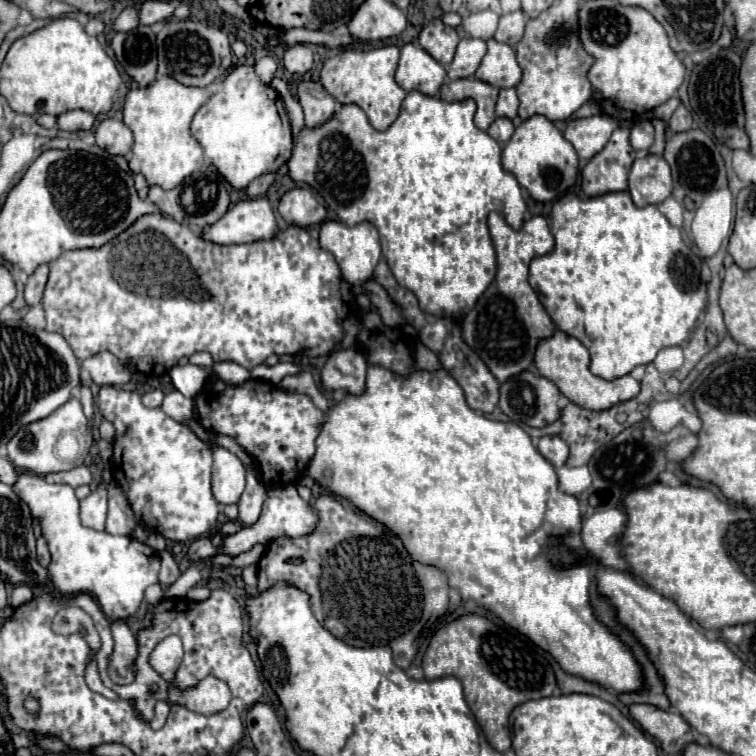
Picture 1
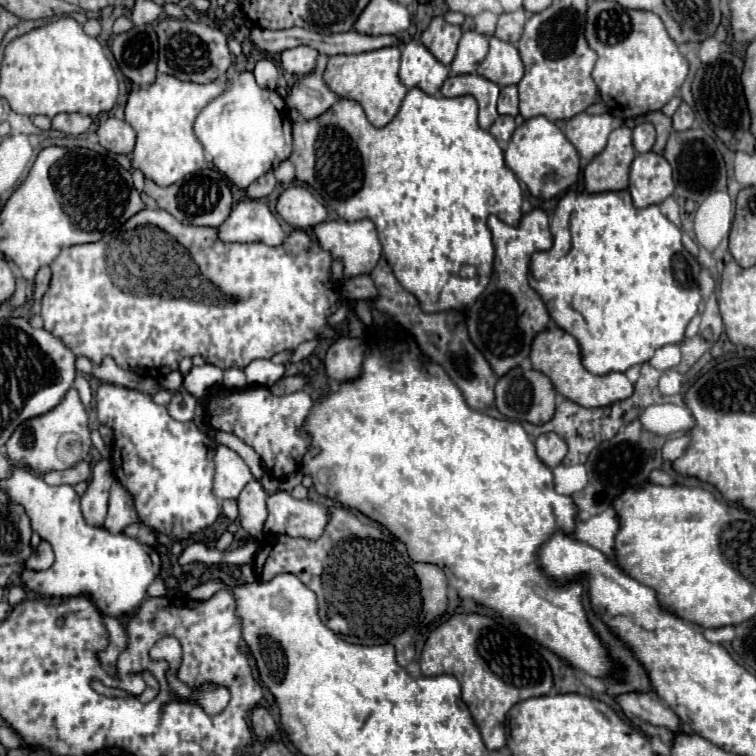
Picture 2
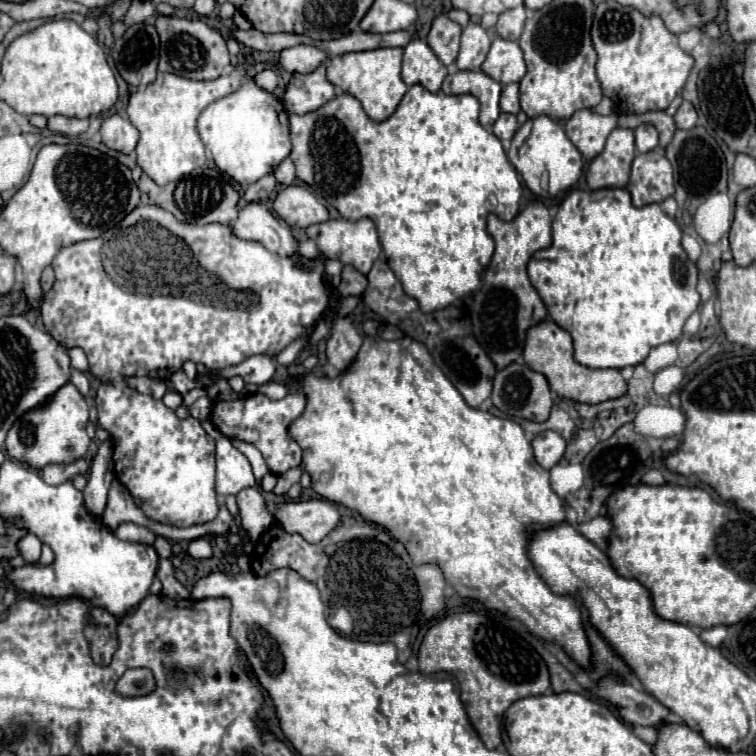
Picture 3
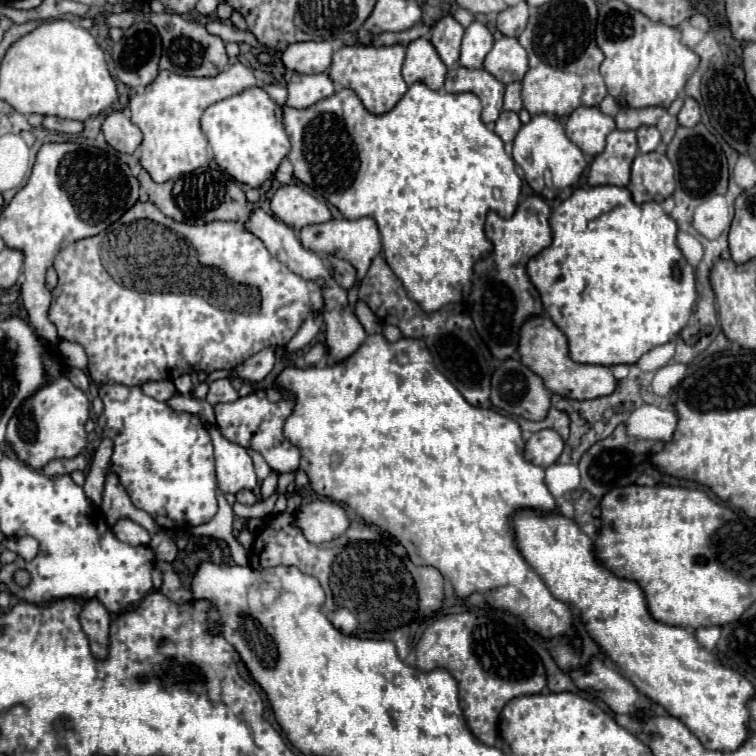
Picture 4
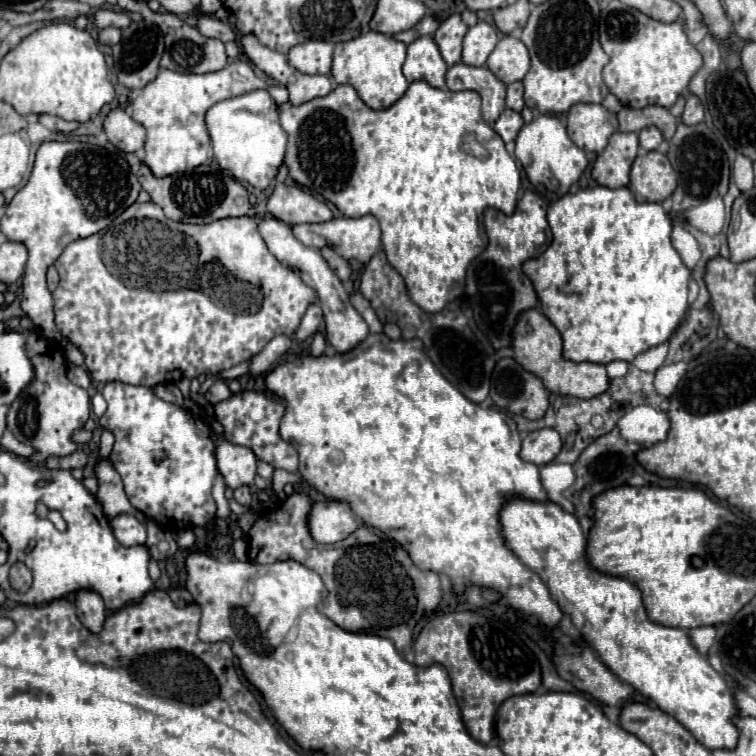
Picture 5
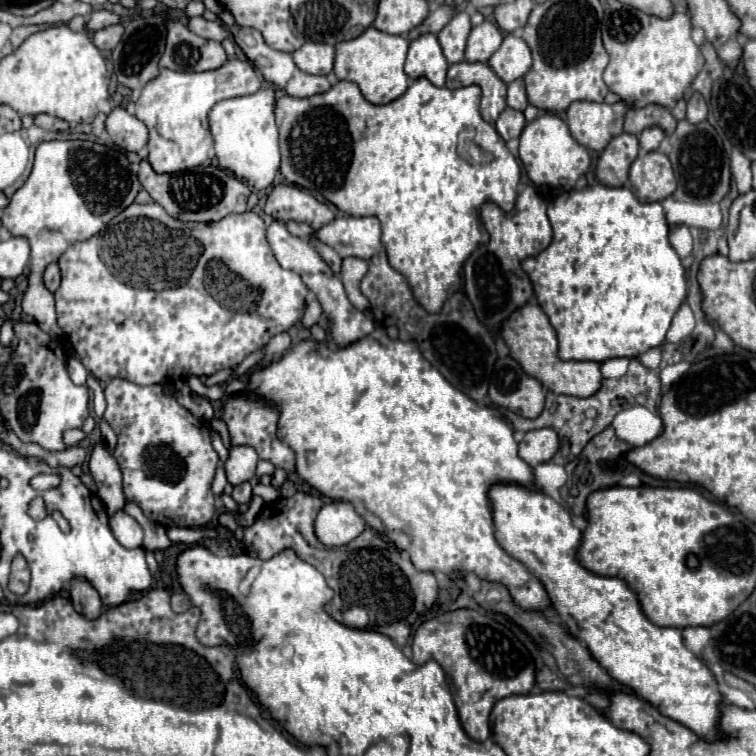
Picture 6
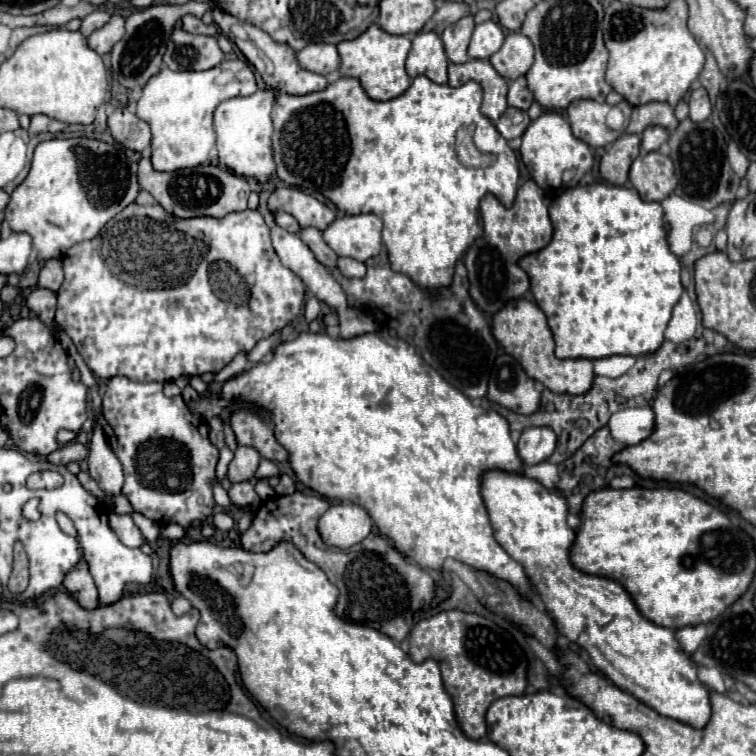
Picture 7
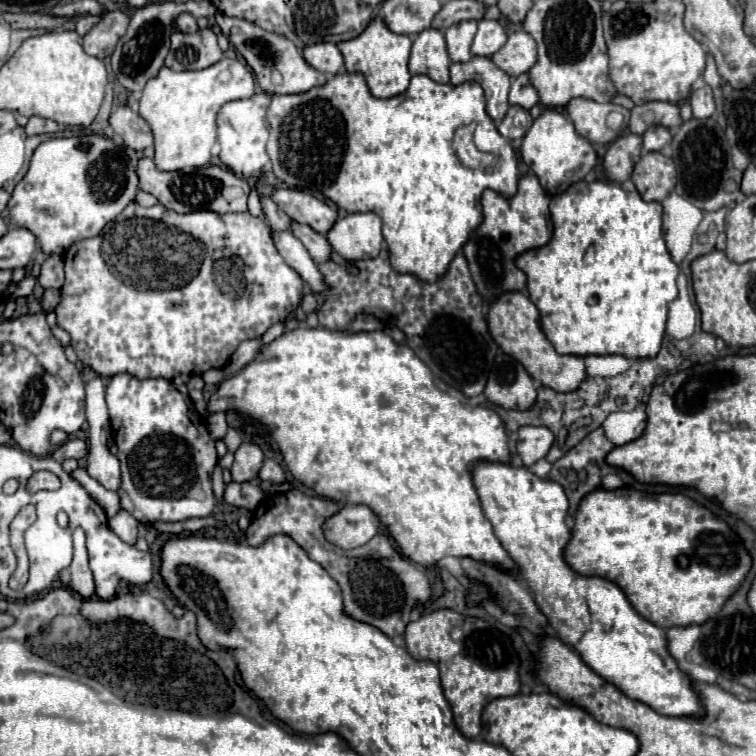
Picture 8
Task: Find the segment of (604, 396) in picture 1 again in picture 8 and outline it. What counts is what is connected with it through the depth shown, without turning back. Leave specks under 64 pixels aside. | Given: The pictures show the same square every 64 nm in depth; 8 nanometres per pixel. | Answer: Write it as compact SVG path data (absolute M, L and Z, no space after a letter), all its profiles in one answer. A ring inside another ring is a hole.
M508 292L508 296L500 296L500 300L496 300L496 304L490 306L488 328L492 338L498 342L498 346L508 356L524 364L526 372L542 386L548 386L556 392L574 392L584 382L586 378L584 358L556 354L552 342L546 338L542 330L538 308L530 302L530 298L524 292Z

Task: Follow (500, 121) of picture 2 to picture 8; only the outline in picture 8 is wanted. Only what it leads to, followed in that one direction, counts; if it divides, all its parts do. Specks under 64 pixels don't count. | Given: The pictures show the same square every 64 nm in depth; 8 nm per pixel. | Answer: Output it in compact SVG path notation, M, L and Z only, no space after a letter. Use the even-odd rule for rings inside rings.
M510 106L504 120L500 122L498 130L504 138L508 140L514 140L514 138L522 138L526 134L526 130L530 128L532 124L532 116L528 110L524 108L516 108L516 106Z

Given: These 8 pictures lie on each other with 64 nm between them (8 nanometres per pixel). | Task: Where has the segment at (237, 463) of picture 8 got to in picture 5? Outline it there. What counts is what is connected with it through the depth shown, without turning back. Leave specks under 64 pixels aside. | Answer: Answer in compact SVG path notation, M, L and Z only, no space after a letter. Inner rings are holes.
M214 438L216 444L216 464L228 488L236 490L240 486L254 486L256 476L256 456L246 446L236 446L228 440Z

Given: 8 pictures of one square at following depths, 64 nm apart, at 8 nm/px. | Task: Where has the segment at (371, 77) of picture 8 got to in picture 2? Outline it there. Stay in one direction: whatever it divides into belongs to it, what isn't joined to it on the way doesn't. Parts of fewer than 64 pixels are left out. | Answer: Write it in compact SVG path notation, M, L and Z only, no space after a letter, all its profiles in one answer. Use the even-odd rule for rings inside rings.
M388 46L360 54L338 54L328 58L328 66L324 70L324 82L338 98L358 102L364 108L366 118L376 128L382 128L398 114L398 108L408 92L398 80L398 68L400 68L398 46Z

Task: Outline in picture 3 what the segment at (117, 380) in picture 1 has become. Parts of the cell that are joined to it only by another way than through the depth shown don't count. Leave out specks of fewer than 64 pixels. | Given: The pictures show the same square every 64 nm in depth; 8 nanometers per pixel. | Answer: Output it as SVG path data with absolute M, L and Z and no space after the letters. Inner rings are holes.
M78 348L70 350L70 360L72 360L72 368L82 370L82 372L86 372L86 370L88 370L88 360L86 360L84 352L80 352ZM126 376L124 378L124 384L128 384L130 388L142 392L142 394L152 394L154 398L162 398L164 392L168 390L166 384L162 380L156 380L156 378L138 378L138 376Z

